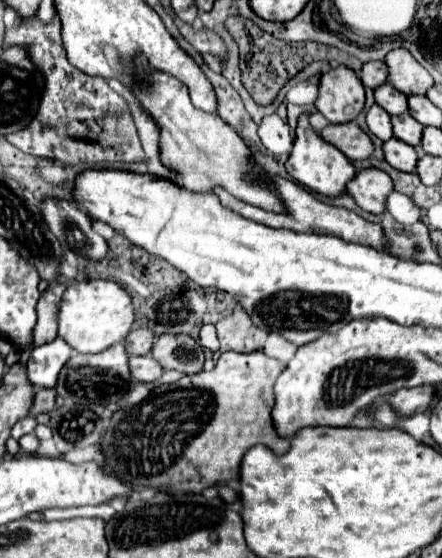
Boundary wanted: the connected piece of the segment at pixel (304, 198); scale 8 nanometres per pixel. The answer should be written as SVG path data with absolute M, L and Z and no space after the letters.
M272 177L272 185L274 189L278 191L278 195L282 197L284 205L288 207L288 215L276 215L276 213L270 213L270 211L264 211L264 209L258 209L254 205L248 205L236 197L230 197L224 189L216 189L214 193L220 197L220 201L230 207L232 211L240 213L242 217L246 219L252 219L256 223L262 223L266 227L274 227L274 229L290 229L290 231L296 231L296 233L318 233L318 235L334 235L334 237L340 237L348 243L358 243L358 245L368 245L368 247L374 247L378 251L386 251L386 237L384 237L384 231L380 225L374 225L366 219L362 219L360 215L356 215L354 211L348 211L348 209L342 209L342 207L332 207L332 205L326 205L322 201L318 201L316 197L312 197L302 185L294 183L294 181L286 181L282 177Z

